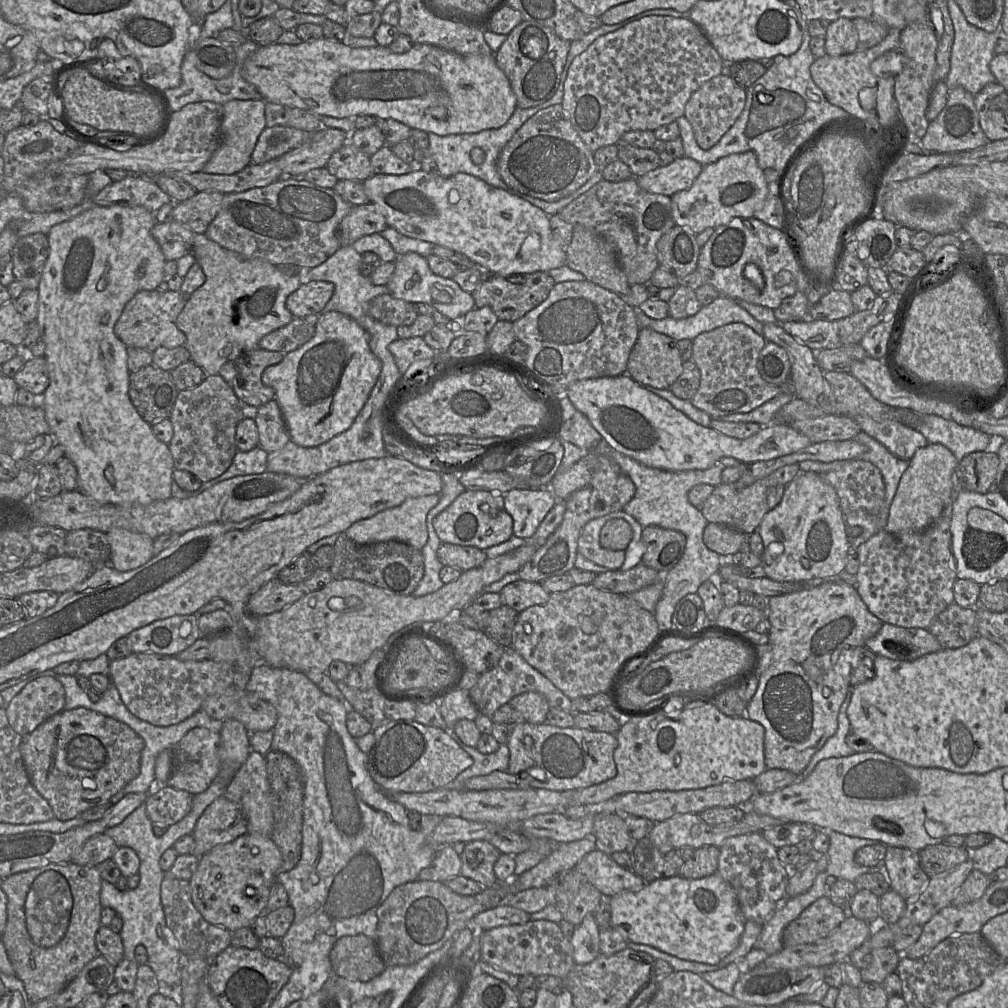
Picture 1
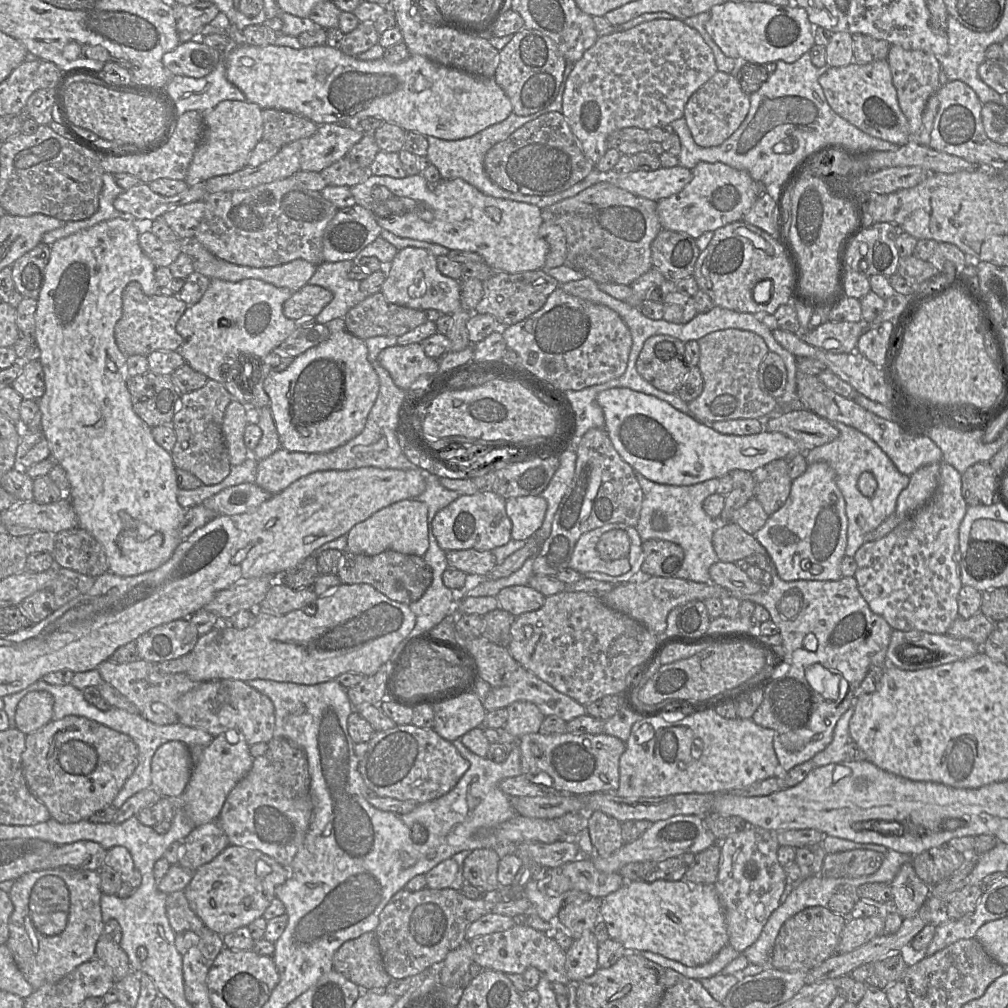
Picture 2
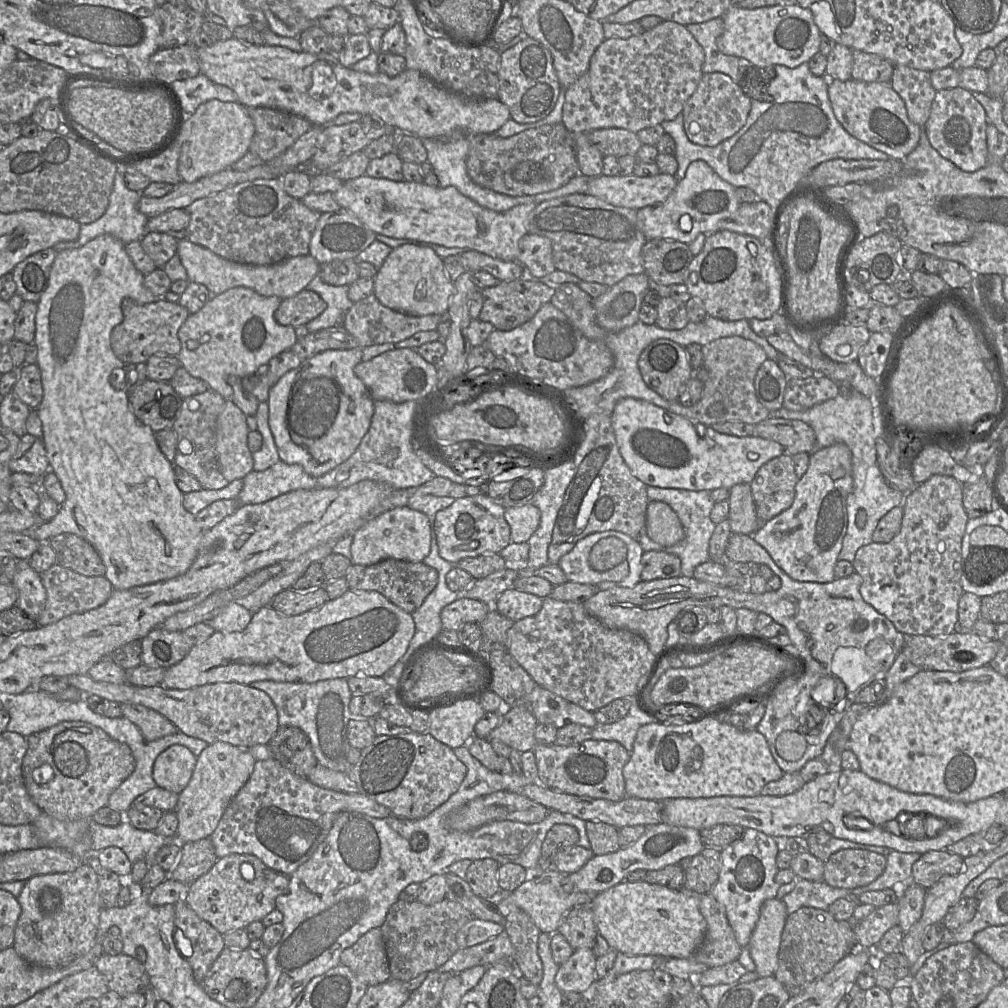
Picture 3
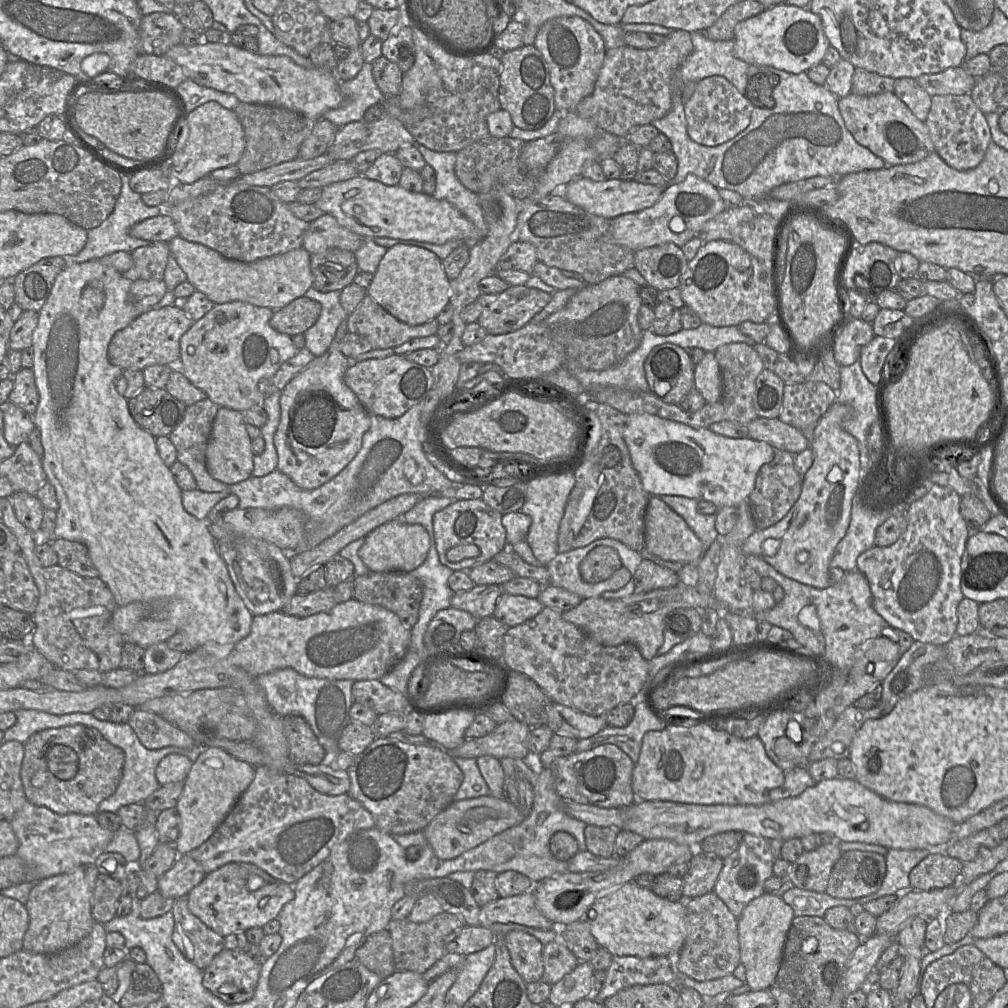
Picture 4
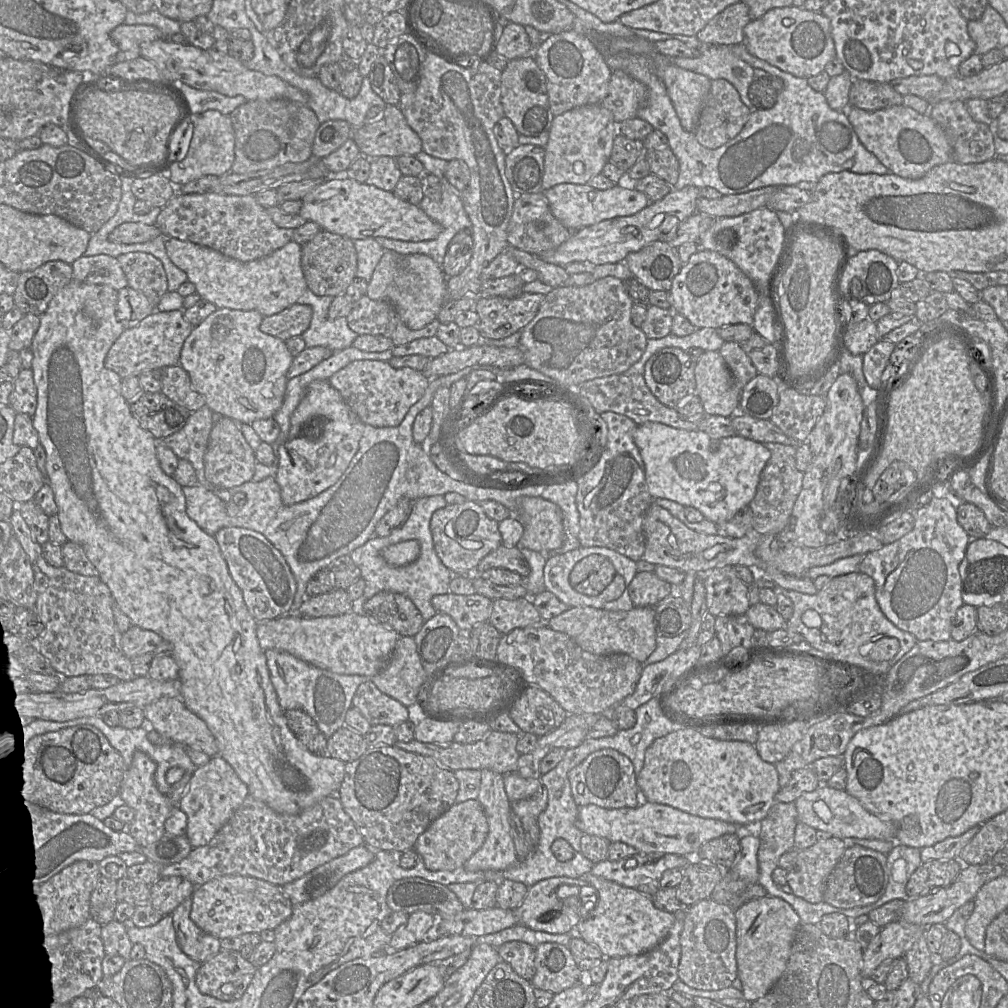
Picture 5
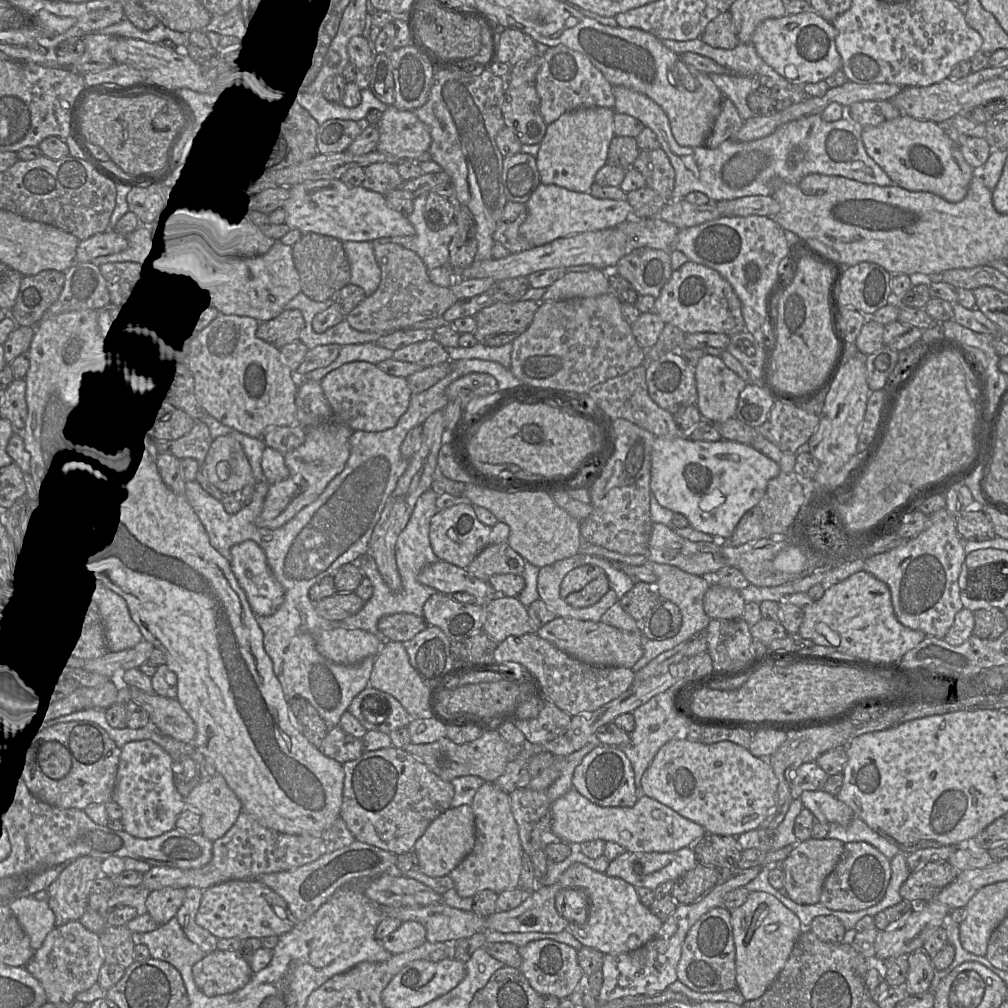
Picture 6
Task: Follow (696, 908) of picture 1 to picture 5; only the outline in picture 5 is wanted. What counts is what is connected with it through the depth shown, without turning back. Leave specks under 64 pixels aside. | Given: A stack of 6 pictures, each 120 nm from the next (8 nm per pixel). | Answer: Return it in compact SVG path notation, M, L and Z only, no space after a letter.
M585 873L579 879L597 890L598 900L594 909L569 932L572 937L581 937L596 946L606 959L646 953L667 937L676 920L675 914L656 908L652 897L591 873Z

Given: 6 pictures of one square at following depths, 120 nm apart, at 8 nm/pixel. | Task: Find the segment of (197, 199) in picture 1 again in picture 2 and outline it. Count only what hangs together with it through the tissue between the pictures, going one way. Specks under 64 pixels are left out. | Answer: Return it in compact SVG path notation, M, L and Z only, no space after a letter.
M198 200L176 207L163 214L168 226L181 239L195 237L205 212L205 202Z

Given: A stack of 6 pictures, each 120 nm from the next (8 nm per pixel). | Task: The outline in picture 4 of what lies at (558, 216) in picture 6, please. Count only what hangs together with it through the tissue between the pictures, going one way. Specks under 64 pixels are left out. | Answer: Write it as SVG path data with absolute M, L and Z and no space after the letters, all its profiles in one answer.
M581 176L564 187L564 197L591 214L613 219L652 207L661 198L664 190L655 185L639 183L634 179L607 179L597 182Z

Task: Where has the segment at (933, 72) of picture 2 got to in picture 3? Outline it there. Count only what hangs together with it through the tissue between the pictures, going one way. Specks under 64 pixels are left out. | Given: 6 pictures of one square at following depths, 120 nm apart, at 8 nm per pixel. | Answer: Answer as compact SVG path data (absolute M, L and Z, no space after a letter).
M895 65L890 83L904 101L909 120L924 127L937 92L931 84L930 72Z

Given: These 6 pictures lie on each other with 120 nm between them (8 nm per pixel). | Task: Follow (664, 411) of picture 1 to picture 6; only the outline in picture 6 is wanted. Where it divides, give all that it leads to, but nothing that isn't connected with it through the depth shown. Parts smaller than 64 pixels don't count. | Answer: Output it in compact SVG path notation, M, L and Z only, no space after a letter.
M656 437L651 453L650 490L661 506L683 514L692 528L727 539L742 516L763 498L769 480L779 473L779 465L750 444Z

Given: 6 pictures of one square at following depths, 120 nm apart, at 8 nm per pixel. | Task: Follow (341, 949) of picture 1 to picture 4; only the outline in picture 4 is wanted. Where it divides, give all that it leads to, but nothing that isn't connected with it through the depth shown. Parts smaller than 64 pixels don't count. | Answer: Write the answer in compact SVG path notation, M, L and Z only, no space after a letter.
M387 929L377 931L367 937L355 952L355 959L370 971L385 979L396 971L392 938Z

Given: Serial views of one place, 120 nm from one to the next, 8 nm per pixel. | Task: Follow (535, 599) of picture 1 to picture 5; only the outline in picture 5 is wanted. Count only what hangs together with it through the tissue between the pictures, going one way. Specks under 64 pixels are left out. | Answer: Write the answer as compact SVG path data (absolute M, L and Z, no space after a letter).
M530 597L494 600L488 622L502 635L517 628L545 623Z

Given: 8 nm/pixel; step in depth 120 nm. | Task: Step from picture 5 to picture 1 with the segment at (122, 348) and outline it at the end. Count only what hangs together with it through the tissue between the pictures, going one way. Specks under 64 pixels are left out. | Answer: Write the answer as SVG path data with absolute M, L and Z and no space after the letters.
M159 289L139 291L125 305L114 326L114 332L127 347L143 348L151 353L158 347L184 346L186 335L176 326L176 319L187 299L180 291Z

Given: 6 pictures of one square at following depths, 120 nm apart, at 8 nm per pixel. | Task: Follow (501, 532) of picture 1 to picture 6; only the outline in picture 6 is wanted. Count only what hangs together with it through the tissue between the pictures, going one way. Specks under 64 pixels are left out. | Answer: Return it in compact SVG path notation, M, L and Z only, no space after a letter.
M462 501L436 513L430 522L430 545L439 560L466 568L476 555L490 544L492 528L483 524L476 516L474 506Z

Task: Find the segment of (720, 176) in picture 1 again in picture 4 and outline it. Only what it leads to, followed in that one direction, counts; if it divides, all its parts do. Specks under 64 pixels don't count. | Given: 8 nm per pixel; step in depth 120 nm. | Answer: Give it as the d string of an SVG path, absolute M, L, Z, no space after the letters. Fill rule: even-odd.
M688 174L683 182L668 186L652 207L613 218L611 220L611 236L618 244L633 251L666 243L674 243L682 248L691 239L700 235L700 231L707 221L726 208L727 204L721 198L718 188L694 174ZM673 217L683 219L684 231L680 233L671 231L669 223Z

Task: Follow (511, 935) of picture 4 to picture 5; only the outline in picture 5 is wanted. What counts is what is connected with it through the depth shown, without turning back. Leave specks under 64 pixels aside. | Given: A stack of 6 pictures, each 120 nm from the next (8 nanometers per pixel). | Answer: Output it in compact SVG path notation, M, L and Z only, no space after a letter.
M509 941L497 948L502 960L511 965L513 970L522 978L531 981L535 975L535 947L522 941Z

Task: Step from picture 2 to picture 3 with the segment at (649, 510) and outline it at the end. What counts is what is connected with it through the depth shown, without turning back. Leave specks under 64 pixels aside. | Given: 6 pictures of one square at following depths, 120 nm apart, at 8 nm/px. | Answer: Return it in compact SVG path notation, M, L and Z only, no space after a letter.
M647 485L647 497L649 501L661 501L668 504L677 514L684 528L685 537L679 543L664 547L653 540L647 534L646 525L640 531L638 541L643 551L664 551L678 556L681 560L681 576L692 578L695 568L709 561L709 541L716 525L710 519L710 513L715 502L712 500L711 491L690 491L676 488L659 488Z

